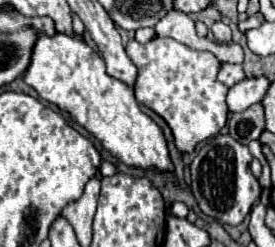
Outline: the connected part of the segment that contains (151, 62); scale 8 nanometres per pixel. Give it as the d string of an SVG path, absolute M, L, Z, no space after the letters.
M156 36L146 44L130 40L126 44L126 54L138 68L138 78L134 82L136 100L168 122L180 152L192 152L198 142L220 132L228 118L228 88L216 78L220 62L212 52L192 50L172 38Z

